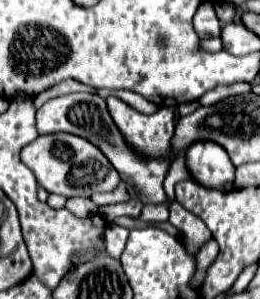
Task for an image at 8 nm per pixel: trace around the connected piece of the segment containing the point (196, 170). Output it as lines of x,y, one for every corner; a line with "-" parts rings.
212,141
194,143
186,151
186,169
194,181
210,189
232,183
236,171
232,161
228,159
228,153

